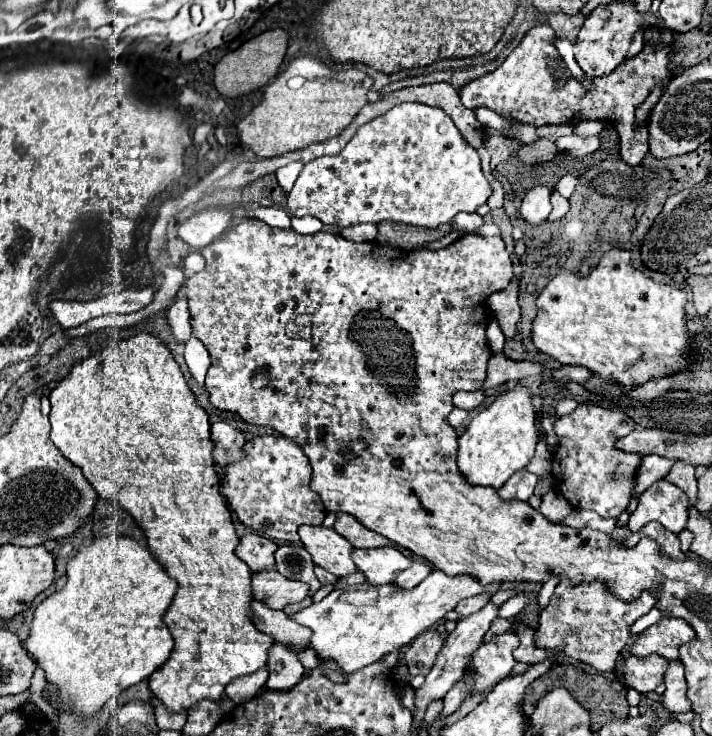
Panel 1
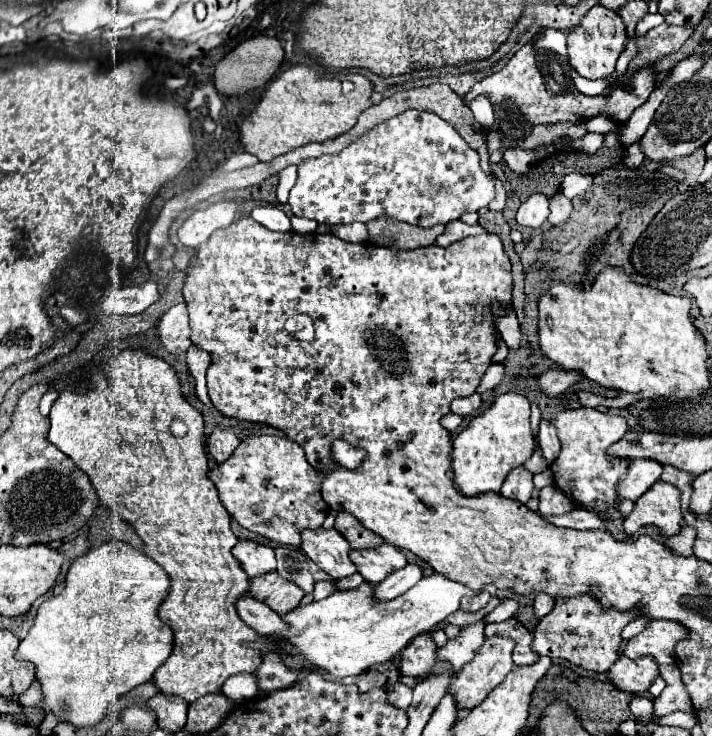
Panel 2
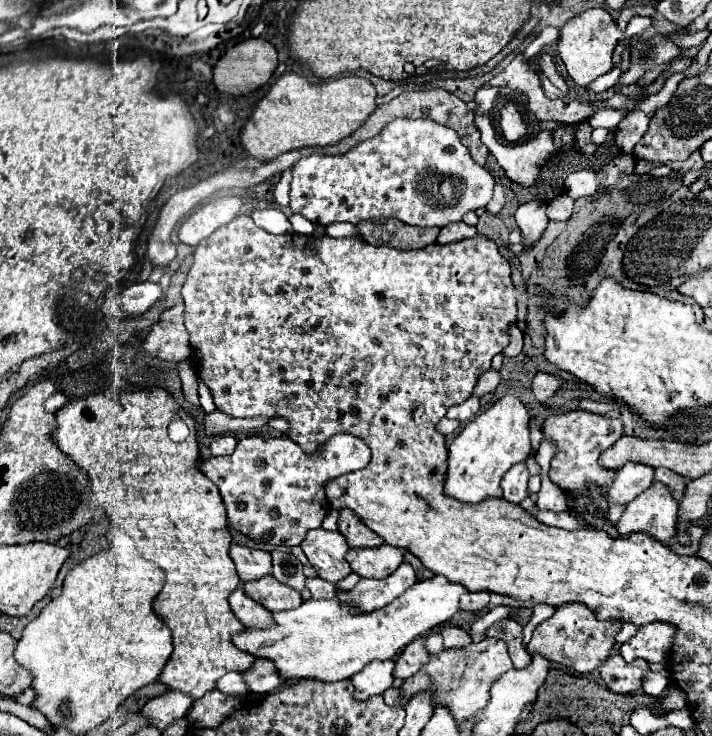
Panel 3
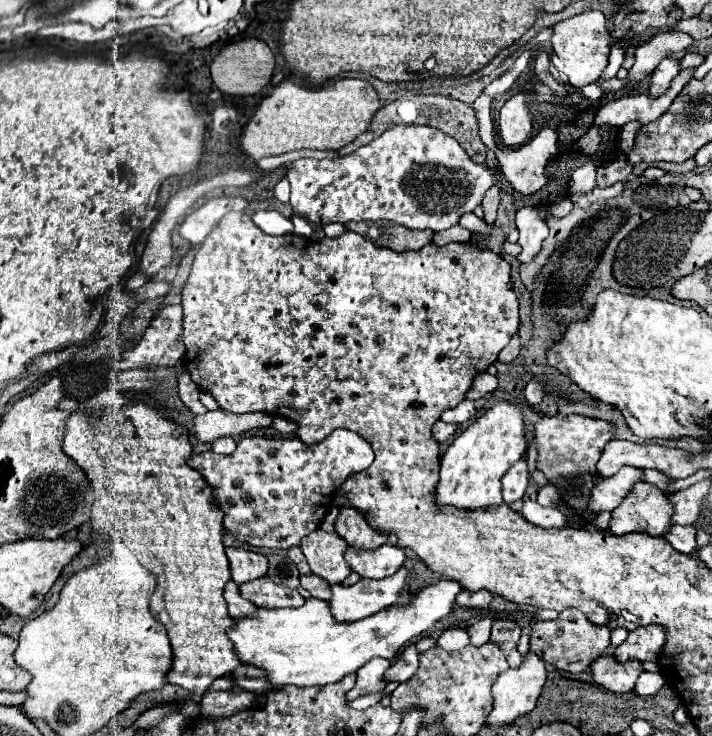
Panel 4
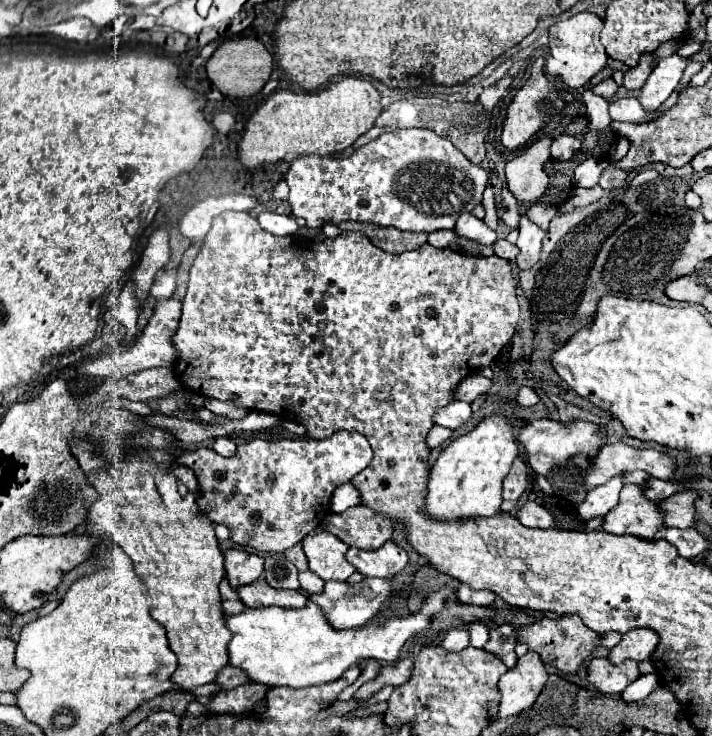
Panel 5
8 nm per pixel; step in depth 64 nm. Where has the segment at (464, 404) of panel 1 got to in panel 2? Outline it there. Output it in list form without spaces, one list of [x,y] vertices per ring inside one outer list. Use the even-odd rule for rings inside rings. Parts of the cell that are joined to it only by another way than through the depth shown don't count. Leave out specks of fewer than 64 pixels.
[[[472,394],[468,398],[456,398],[456,402],[452,402],[450,406],[450,412],[458,416],[470,416],[480,408],[480,404],[482,404],[480,394]]]

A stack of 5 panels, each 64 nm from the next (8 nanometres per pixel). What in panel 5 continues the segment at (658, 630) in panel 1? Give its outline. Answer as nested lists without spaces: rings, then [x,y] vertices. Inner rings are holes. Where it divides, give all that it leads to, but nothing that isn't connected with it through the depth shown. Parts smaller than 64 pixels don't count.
[[[630,630],[626,634],[622,634],[622,640],[608,652],[608,660],[612,664],[620,664],[624,660],[650,660],[650,656],[656,650],[656,632],[654,630]]]

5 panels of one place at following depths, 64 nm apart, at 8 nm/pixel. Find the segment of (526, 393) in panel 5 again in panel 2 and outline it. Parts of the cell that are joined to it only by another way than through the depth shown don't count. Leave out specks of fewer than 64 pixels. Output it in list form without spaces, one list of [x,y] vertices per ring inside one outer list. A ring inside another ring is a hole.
[[[548,370],[538,376],[538,388],[546,396],[558,396],[562,394],[568,386],[580,380],[580,374],[576,372],[566,372],[566,370]]]

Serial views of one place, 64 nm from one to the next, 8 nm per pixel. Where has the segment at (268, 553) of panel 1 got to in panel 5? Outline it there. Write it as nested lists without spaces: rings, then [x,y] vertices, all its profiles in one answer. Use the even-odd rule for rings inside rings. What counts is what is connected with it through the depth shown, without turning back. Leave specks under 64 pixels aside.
[[[232,548],[224,554],[224,568],[226,568],[226,578],[230,586],[240,588],[262,576],[264,558],[260,558],[258,554],[246,552],[246,550]]]

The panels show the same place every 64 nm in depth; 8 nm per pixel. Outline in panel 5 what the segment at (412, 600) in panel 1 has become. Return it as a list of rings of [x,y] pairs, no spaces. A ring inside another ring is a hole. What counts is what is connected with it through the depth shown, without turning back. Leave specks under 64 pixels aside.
[[[442,588],[424,600],[422,610],[418,614],[388,618],[384,624],[364,624],[364,626],[358,626],[356,630],[332,630],[324,622],[324,614],[320,614],[320,608],[312,606],[312,602],[308,602],[308,606],[304,610],[246,608],[244,612],[240,612],[236,616],[224,616],[224,620],[228,622],[228,630],[232,632],[232,640],[228,644],[228,666],[240,668],[252,682],[260,682],[266,686],[304,688],[304,686],[332,682],[332,680],[340,678],[352,664],[358,664],[360,660],[366,660],[366,658],[374,658],[374,660],[392,664],[392,662],[400,660],[402,646],[408,642],[408,638],[412,638],[420,630],[428,628],[432,614],[436,614],[444,608],[444,602],[450,594],[452,594],[450,588]]]

